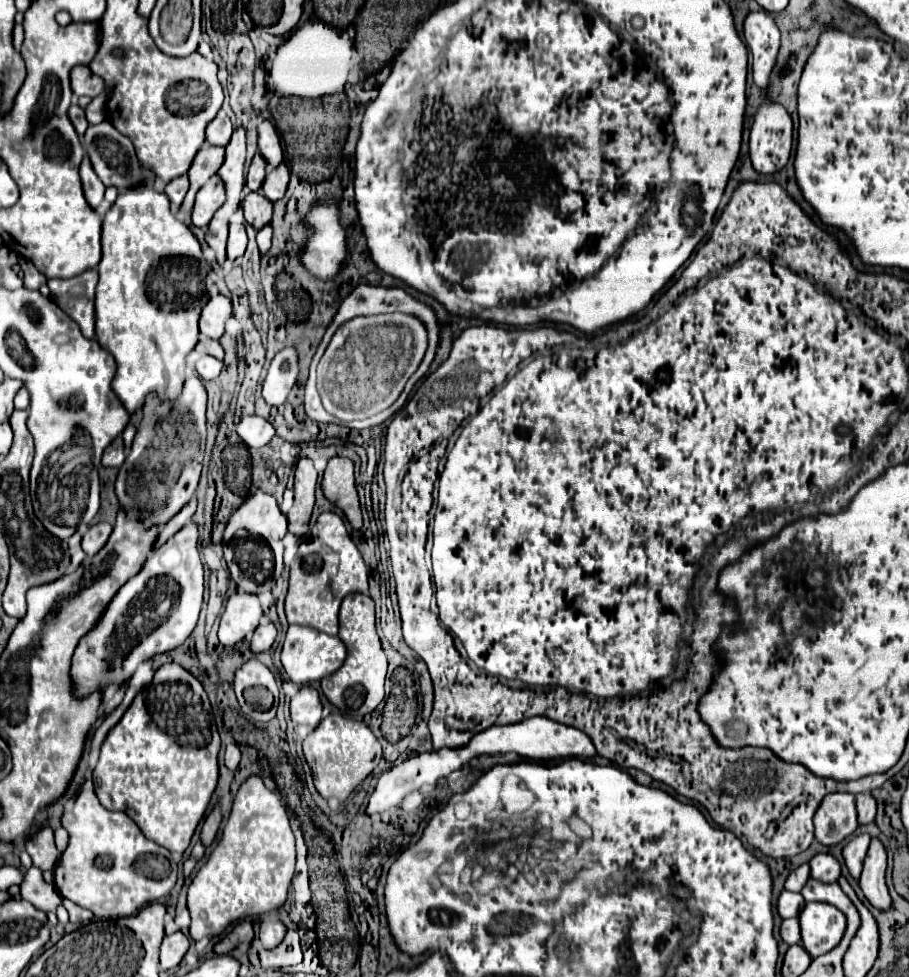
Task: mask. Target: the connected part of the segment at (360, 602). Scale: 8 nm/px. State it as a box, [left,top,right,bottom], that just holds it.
[322,594,388,718]

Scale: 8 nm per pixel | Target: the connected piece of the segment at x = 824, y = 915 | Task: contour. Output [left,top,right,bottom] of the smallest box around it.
[800,902,846,958]

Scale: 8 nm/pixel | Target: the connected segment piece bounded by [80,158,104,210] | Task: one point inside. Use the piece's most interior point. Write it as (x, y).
(93, 190)

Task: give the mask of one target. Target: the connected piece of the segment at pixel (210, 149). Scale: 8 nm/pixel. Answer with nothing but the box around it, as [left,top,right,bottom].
[182,142,224,212]

